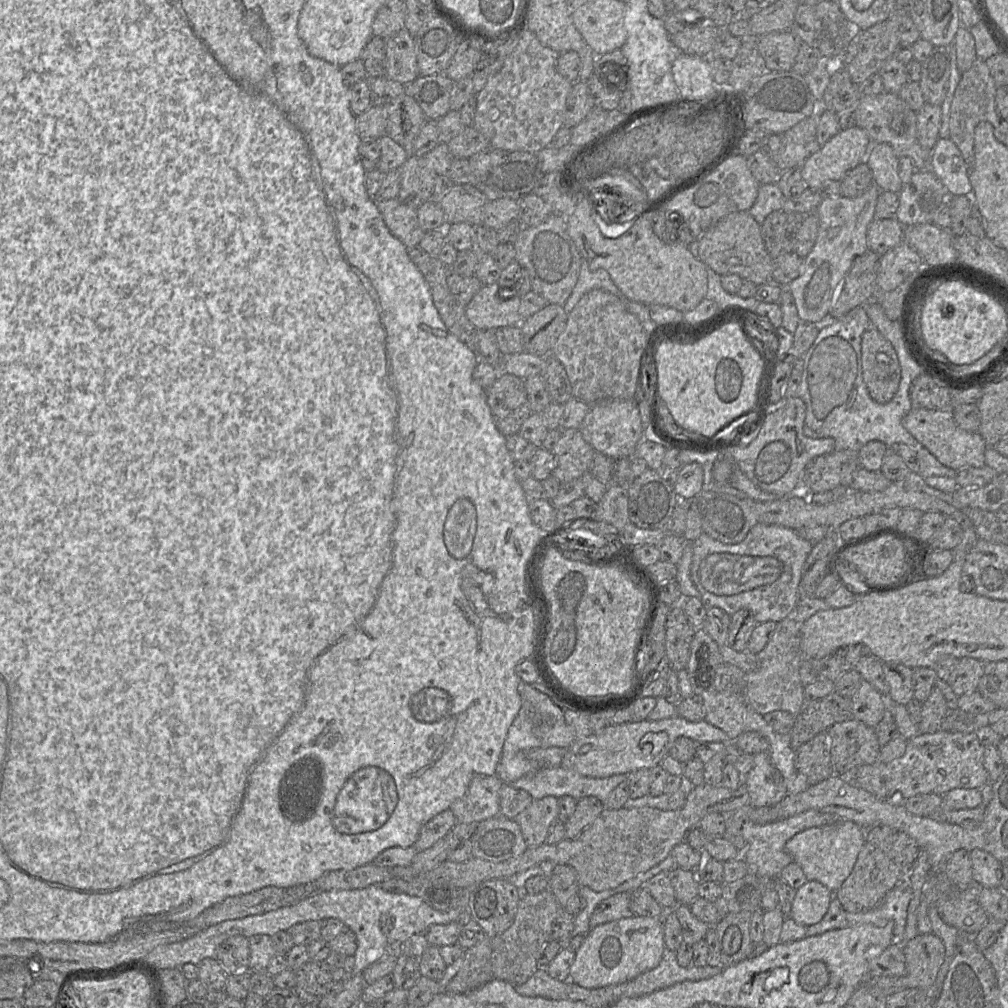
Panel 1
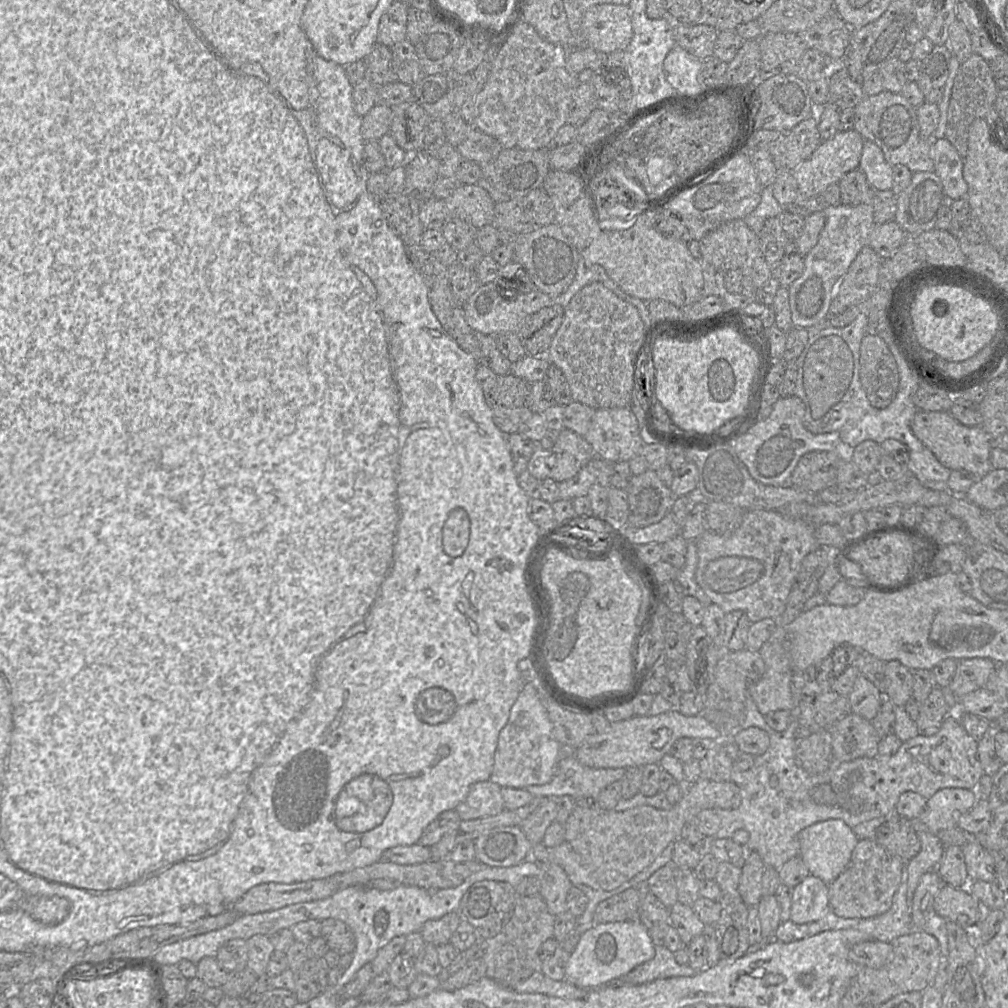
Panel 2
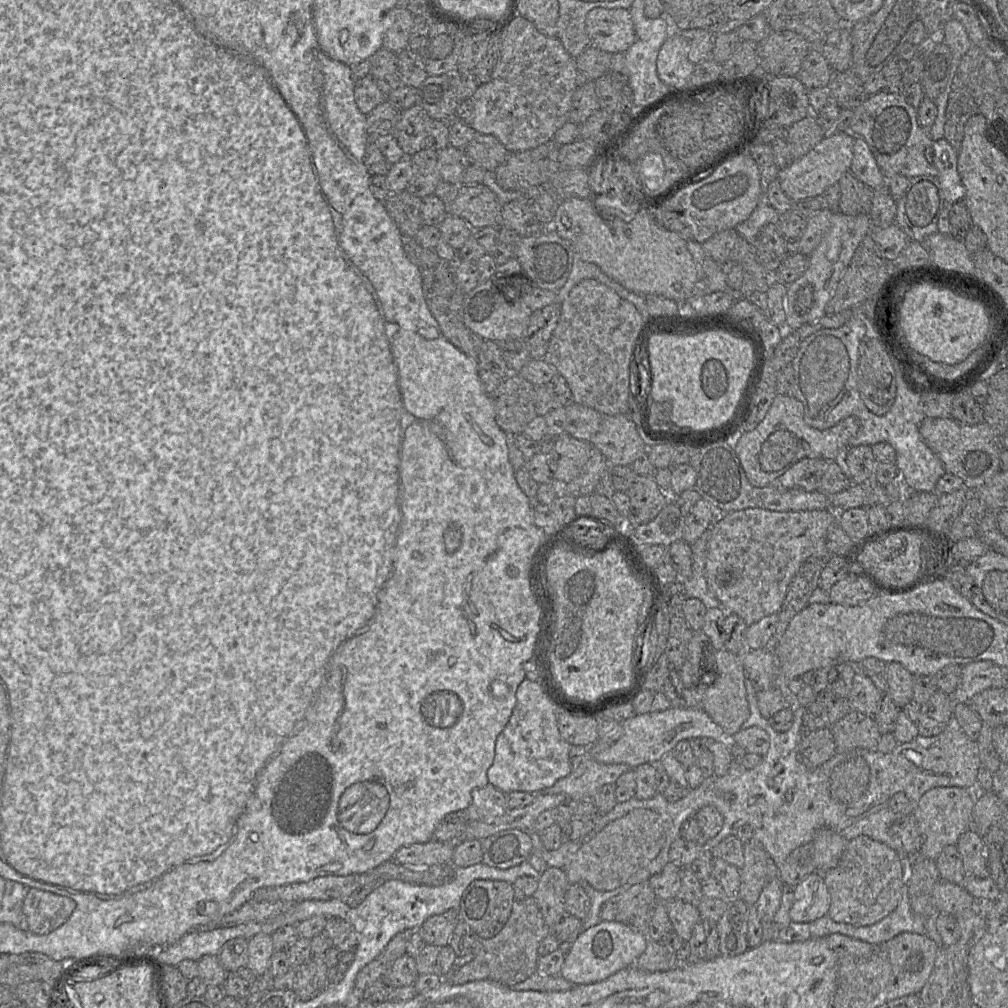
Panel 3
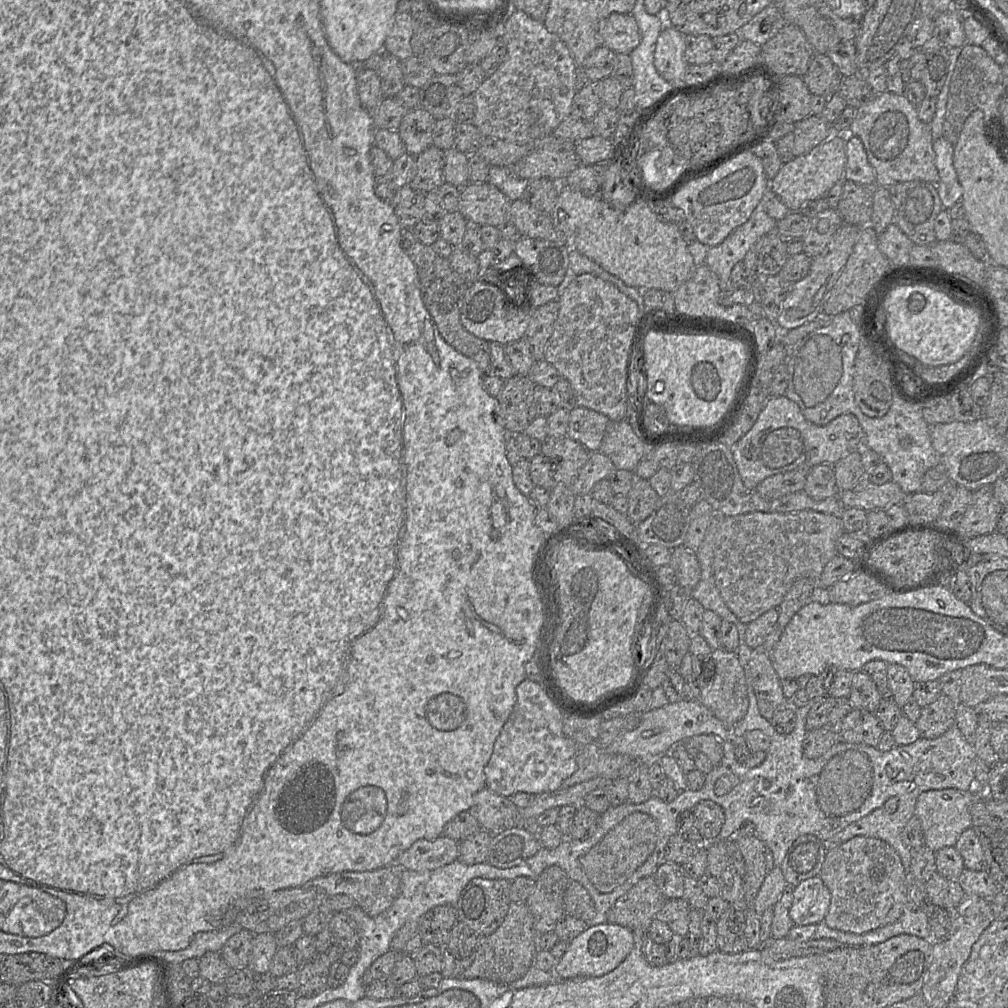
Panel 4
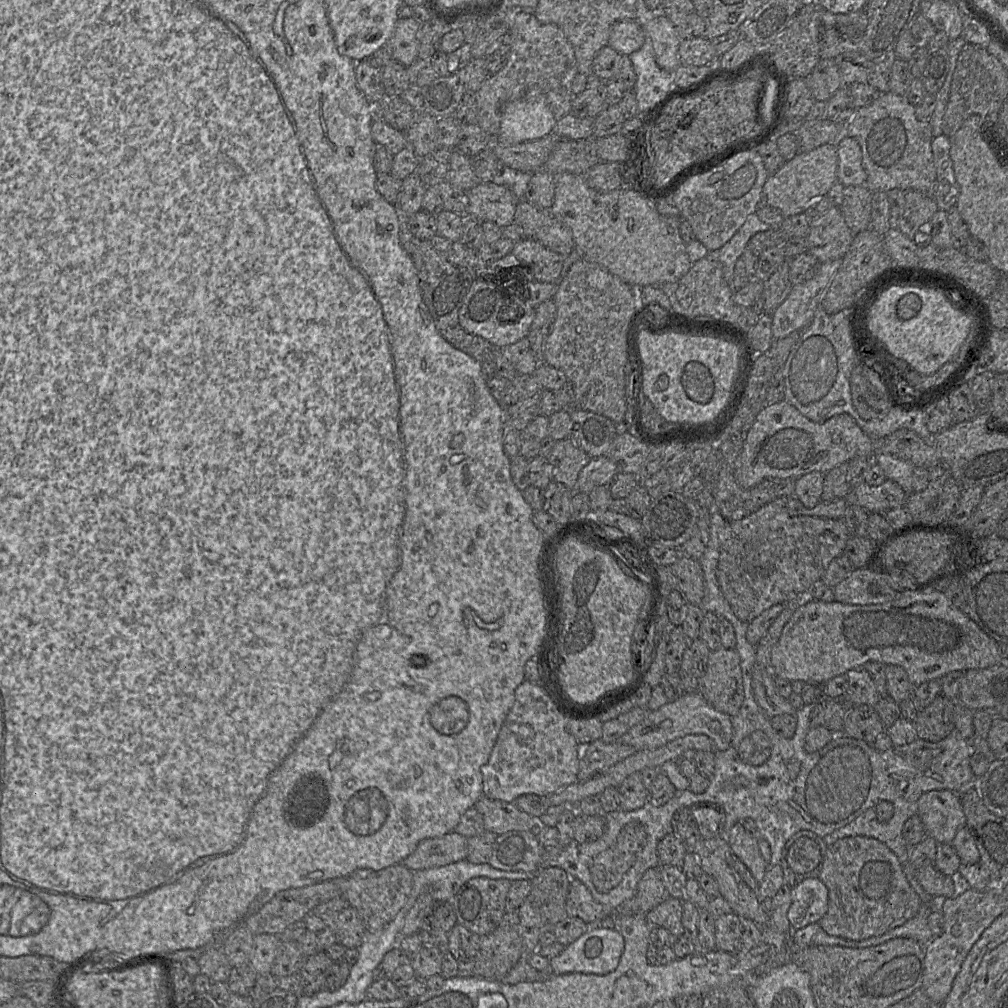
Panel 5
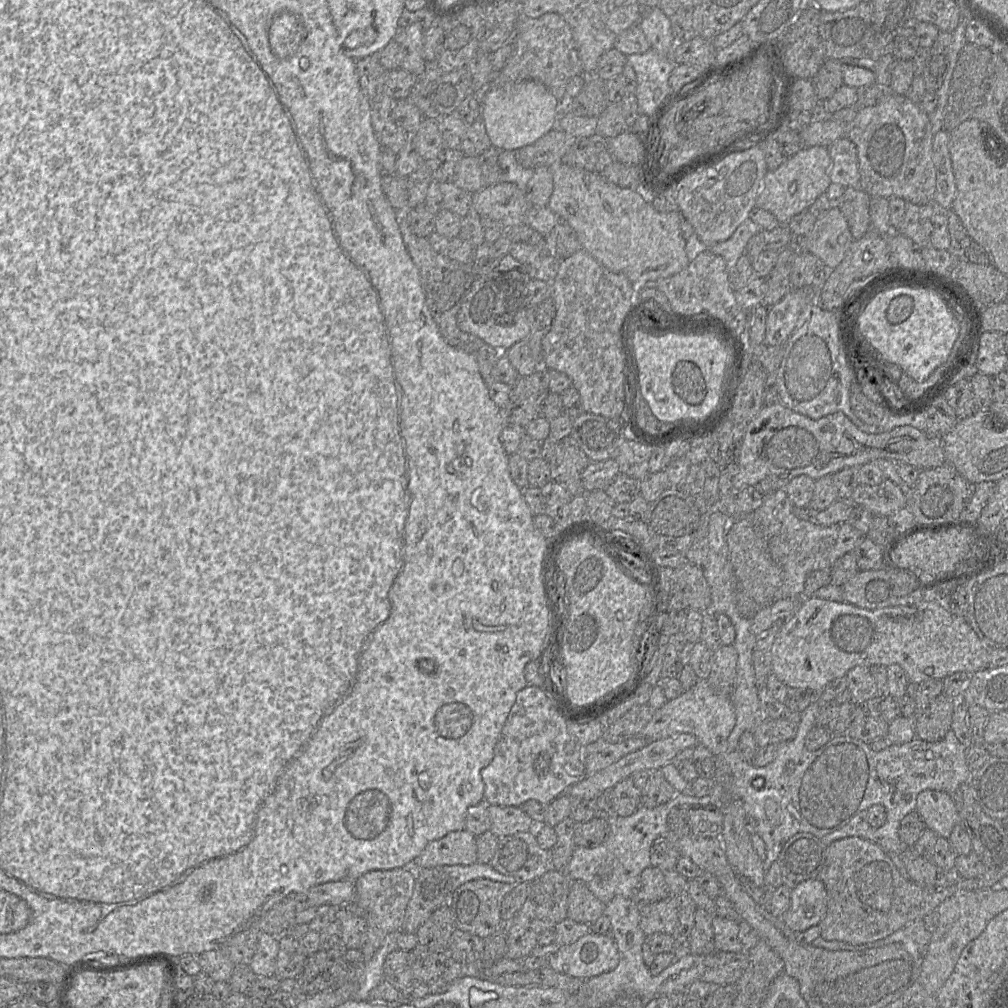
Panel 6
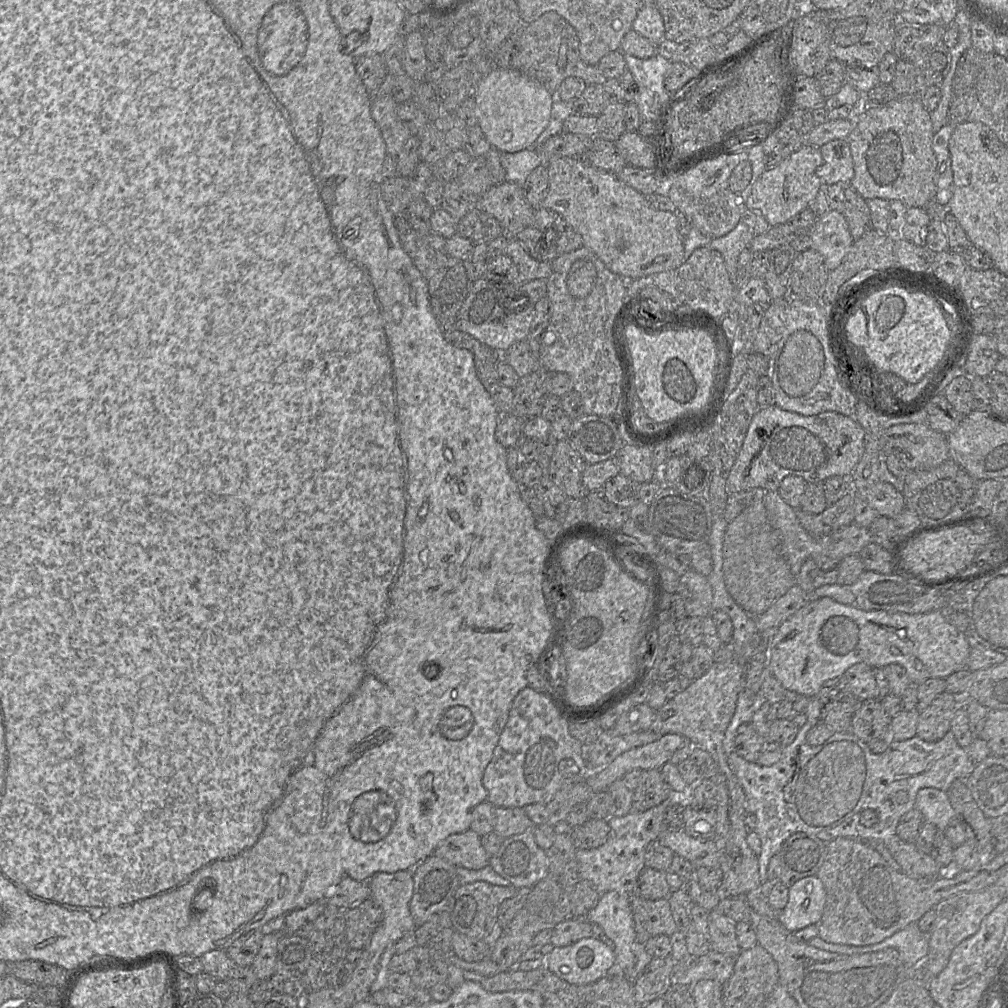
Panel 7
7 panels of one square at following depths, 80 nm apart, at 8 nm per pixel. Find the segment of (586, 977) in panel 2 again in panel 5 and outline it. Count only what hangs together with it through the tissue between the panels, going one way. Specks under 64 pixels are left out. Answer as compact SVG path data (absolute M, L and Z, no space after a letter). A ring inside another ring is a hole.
M590 926L559 956L550 959L549 971L555 975L607 975L617 968L623 951L624 938L618 930Z

